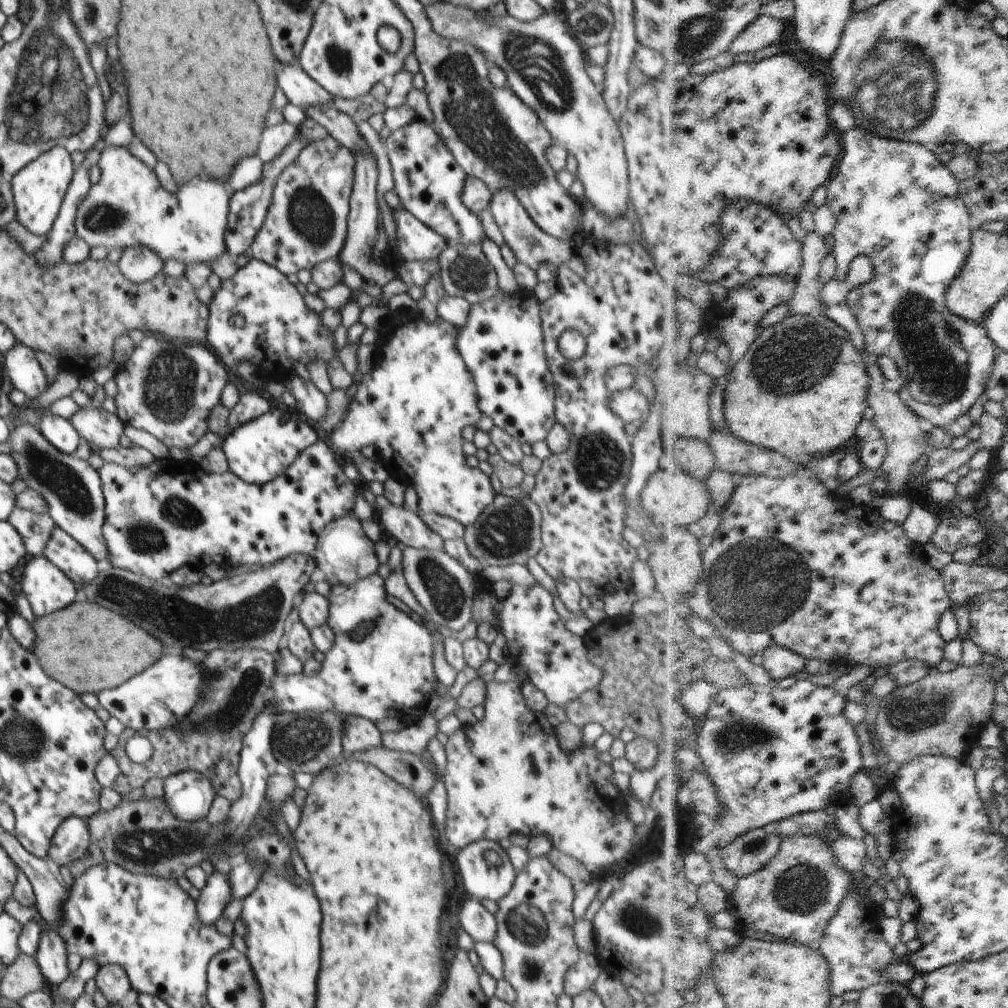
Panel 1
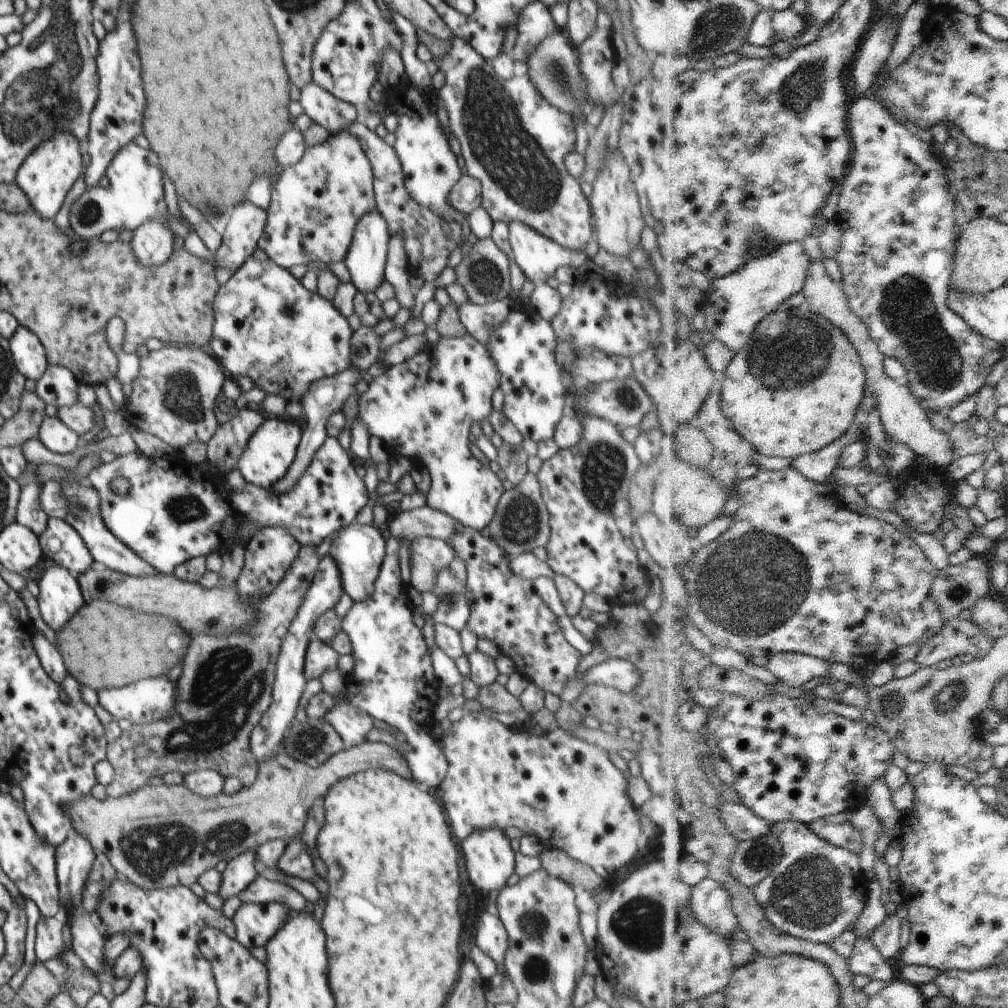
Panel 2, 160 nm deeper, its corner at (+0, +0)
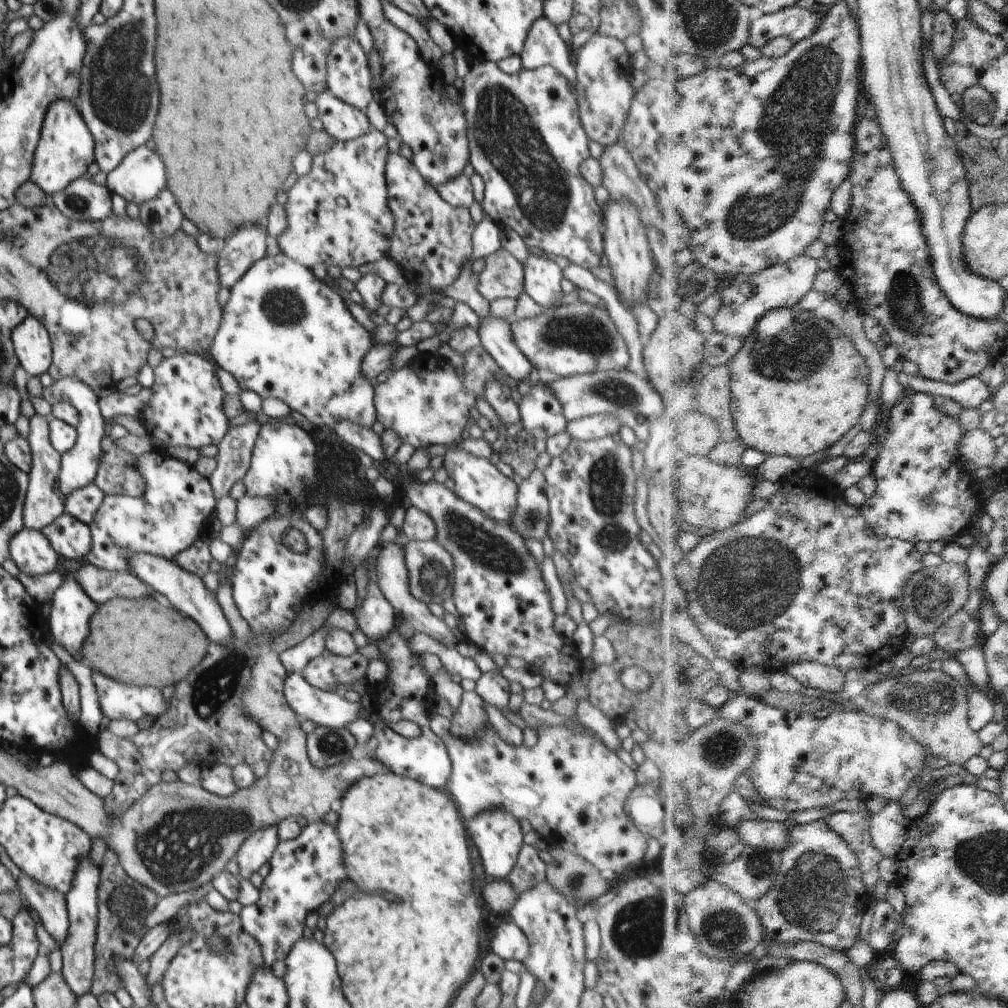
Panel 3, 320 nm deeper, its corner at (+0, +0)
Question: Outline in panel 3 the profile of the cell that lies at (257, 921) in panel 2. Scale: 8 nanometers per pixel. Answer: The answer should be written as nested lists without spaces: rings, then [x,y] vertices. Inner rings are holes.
[[[323,821],[306,825],[299,835],[279,841],[275,853],[269,860],[270,871],[260,886],[260,900],[245,906],[240,912],[243,930],[260,943],[263,966],[268,971],[278,960],[285,960],[292,947],[304,938],[306,916],[330,900],[340,882],[348,879],[340,837],[336,826]]]

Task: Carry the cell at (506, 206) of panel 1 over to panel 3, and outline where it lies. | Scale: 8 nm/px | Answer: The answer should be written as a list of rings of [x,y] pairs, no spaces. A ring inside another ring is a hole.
[[[529,252],[528,262],[523,264],[524,290],[537,302],[541,310],[554,307],[564,296],[560,282],[563,272],[556,263]]]

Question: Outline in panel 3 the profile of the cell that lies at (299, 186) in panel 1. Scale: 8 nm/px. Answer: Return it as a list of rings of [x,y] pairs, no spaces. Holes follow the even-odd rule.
[[[376,129],[366,133],[364,136],[358,137],[351,141],[336,141],[327,151],[313,156],[312,168],[307,175],[300,177],[296,184],[292,186],[292,190],[288,192],[288,200],[284,204],[287,212],[289,227],[277,238],[281,252],[289,259],[297,260],[300,264],[308,268],[314,268],[316,264],[328,264],[328,266],[338,266],[338,268],[358,268],[367,262],[379,261],[386,256],[389,251],[389,243],[392,240],[395,229],[395,218],[388,206],[388,189],[385,177],[385,166],[389,155],[389,146],[387,136]]]

